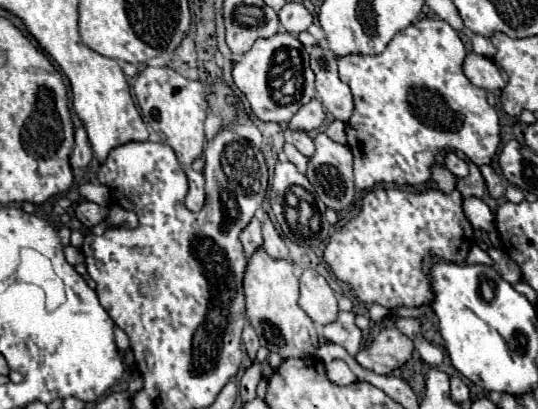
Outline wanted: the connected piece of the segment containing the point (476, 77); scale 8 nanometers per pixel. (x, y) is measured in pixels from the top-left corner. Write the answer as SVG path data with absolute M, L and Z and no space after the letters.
M468 53L464 61L464 75L480 89L498 91L504 89L508 83L508 75L488 57L478 53Z

